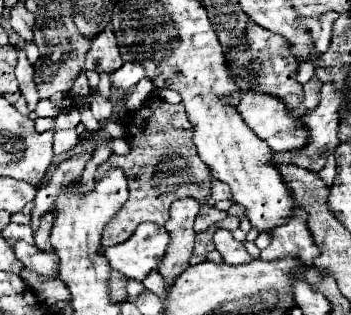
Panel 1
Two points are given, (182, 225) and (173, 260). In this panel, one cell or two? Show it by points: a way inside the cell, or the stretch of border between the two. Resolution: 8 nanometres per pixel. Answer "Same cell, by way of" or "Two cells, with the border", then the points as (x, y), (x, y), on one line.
Same cell, by way of (179, 242)

